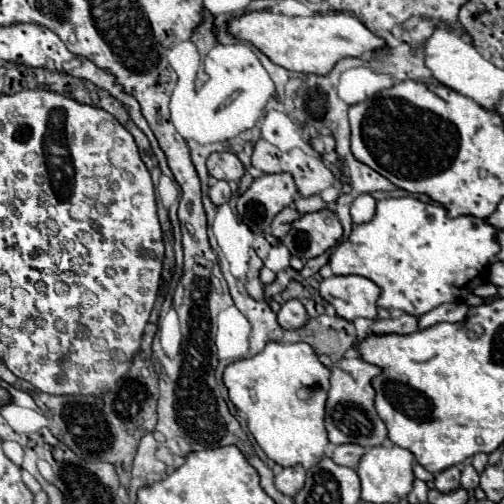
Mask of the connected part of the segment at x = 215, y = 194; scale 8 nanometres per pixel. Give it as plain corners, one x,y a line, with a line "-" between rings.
216,181
212,187
210,187
210,199
214,205
224,205
230,201
230,195
232,195
232,189
226,181

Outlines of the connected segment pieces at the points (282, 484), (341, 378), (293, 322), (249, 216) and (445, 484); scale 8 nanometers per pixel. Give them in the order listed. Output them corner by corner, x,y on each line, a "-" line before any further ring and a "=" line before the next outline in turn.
286,467
276,475
276,489
288,497
294,497
304,487
304,467
=
340,359
332,365
332,377
330,377
330,393
326,403
326,431
330,437
330,443
342,445
342,443
356,443
360,447
378,447
386,441
388,431
384,421
378,417
374,409
374,387
372,379
380,375
382,369
366,363
364,359
=
290,299
282,305
278,313
278,323
282,325
282,329
300,329
308,323
308,313
298,299
=
274,173
274,175
264,175
260,179
254,179
250,189
238,197
238,215
240,215
240,221
244,225
248,225
248,229
252,233
268,233
270,225
272,225
272,219
284,207
292,205
294,195
296,195
296,185
294,185
292,175
288,175
288,173
=
450,467
450,469
442,471
442,473
438,473
436,479
434,479
434,489
440,491
440,493
452,493
458,487
460,487
460,471
458,471
458,467

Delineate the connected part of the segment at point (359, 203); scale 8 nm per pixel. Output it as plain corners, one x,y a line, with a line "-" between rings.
358,195
350,207
350,215
356,225
368,223
374,217
374,213
376,213
376,199
372,195

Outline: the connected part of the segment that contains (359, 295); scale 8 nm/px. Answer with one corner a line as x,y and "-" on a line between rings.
344,275
330,277
320,283
320,297
326,299
338,313
338,317
346,321
354,321
356,317
376,319
378,307
376,301
380,297
380,287
366,277
360,275

